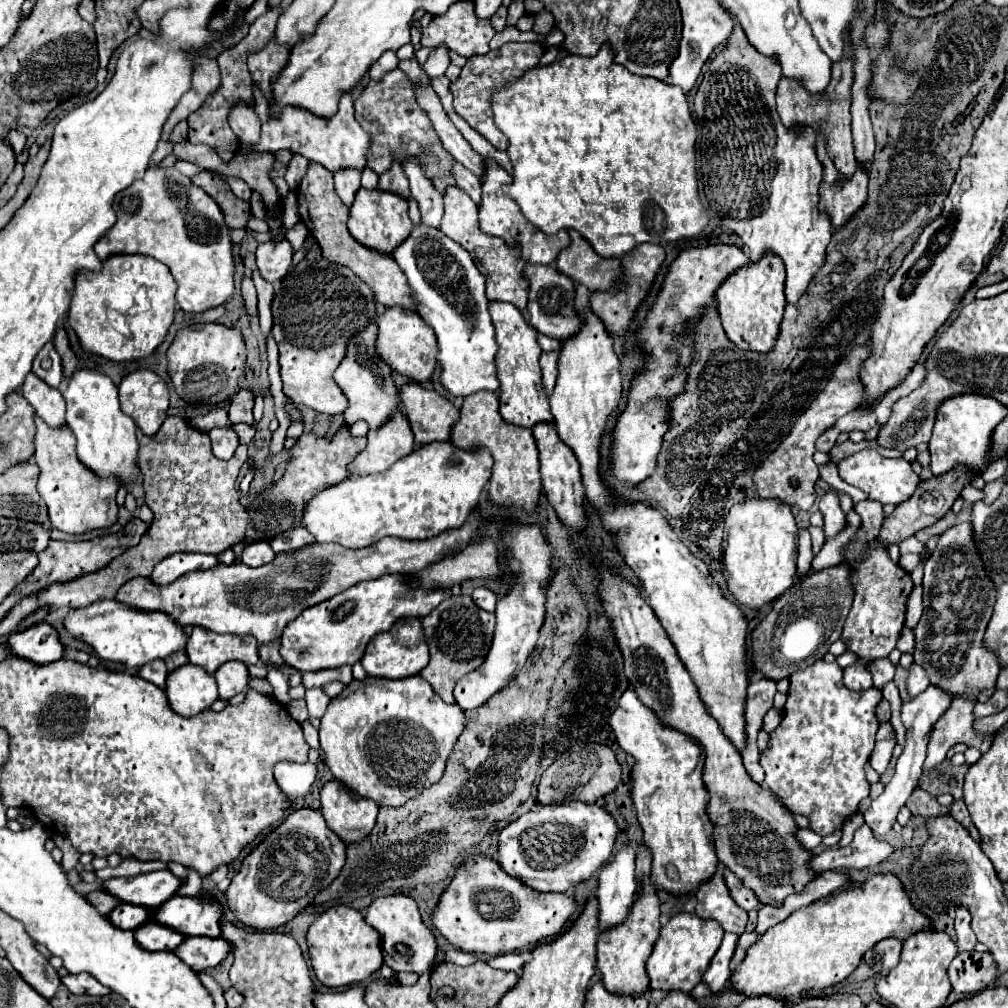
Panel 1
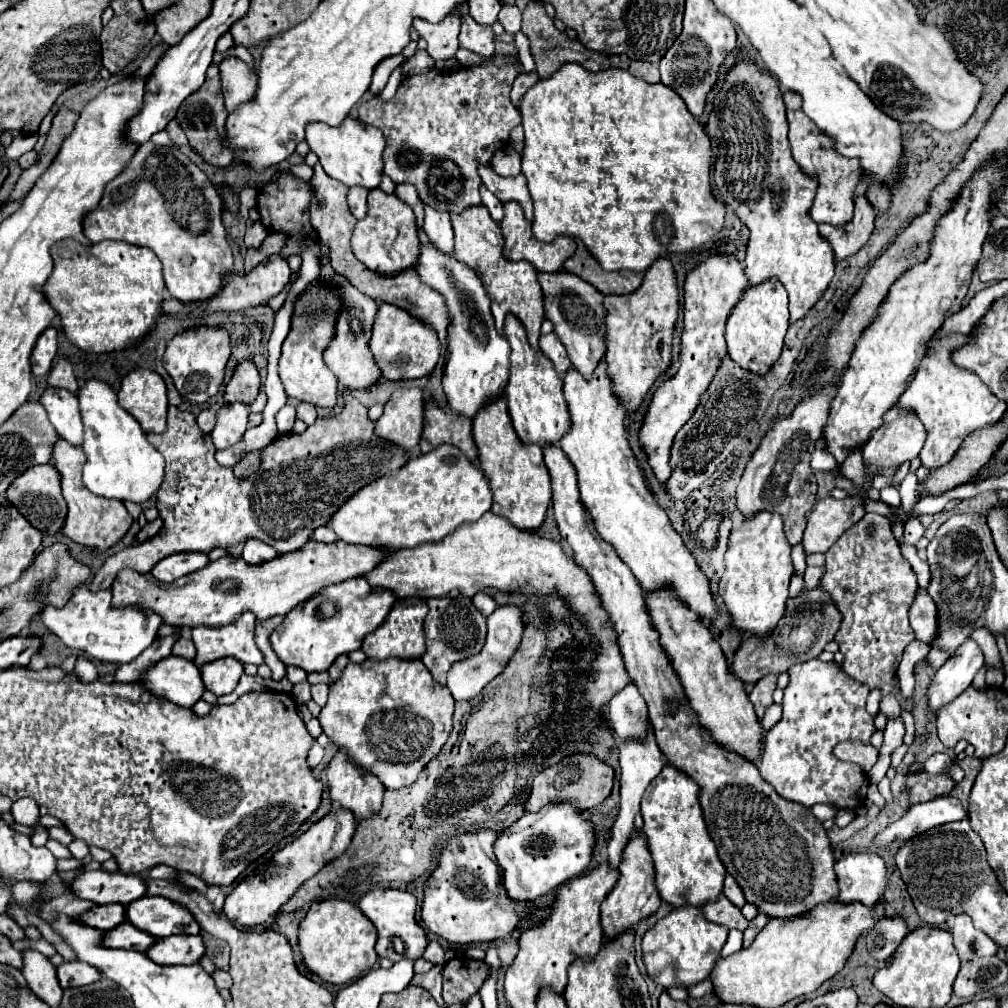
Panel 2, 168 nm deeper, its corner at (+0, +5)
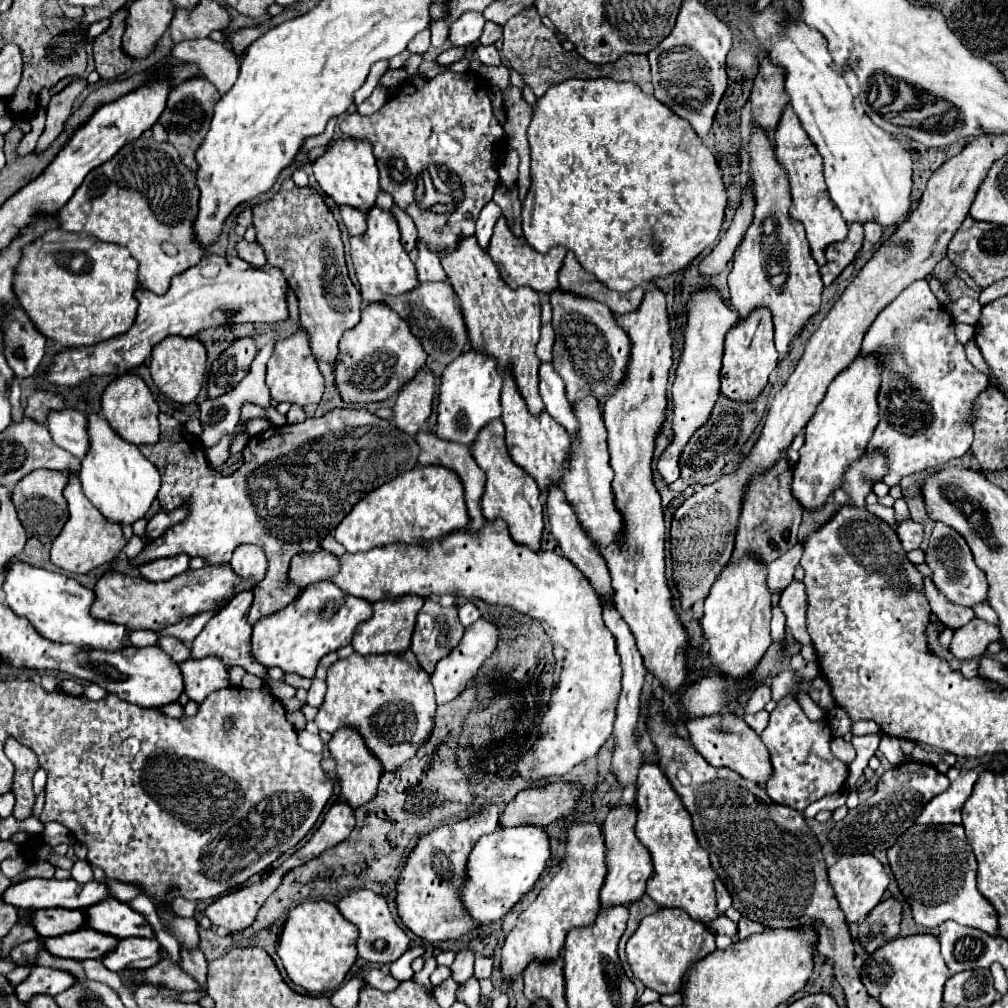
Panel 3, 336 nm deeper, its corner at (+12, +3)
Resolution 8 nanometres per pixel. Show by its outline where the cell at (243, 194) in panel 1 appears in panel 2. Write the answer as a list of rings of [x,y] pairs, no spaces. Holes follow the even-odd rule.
[[[252,188],[242,190],[242,194],[240,194],[240,214],[244,218],[248,218],[248,210],[256,206],[256,196],[258,196],[258,192],[252,190]]]

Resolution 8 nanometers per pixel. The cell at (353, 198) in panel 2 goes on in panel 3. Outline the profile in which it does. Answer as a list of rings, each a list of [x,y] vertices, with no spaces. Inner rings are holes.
[[[340,206],[340,214],[342,214],[342,220],[350,236],[358,236],[366,232],[366,214],[364,212],[348,208],[348,206]]]

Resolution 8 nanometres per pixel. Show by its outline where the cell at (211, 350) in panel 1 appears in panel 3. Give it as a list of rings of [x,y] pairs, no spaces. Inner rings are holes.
[[[168,336],[162,340],[150,356],[150,374],[154,384],[160,388],[164,396],[178,404],[190,404],[196,400],[202,380],[204,380],[204,370],[206,370],[206,348],[204,344],[192,336],[192,338],[182,338],[182,336]]]

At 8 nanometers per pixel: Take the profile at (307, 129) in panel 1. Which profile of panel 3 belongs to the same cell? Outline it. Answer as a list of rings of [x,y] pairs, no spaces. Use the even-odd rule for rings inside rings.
[[[354,138],[332,140],[326,152],[312,162],[312,170],[324,194],[328,194],[338,206],[350,204],[362,212],[368,212],[376,204],[380,184],[378,184],[378,170],[376,170],[376,158],[372,154],[372,144]]]

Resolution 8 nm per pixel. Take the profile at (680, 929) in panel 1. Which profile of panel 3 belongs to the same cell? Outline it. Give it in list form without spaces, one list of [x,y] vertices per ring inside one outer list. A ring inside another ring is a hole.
[[[660,908],[656,914],[642,918],[638,930],[626,944],[626,958],[634,976],[646,988],[658,994],[674,994],[680,992],[688,968],[714,950],[714,934],[702,922],[692,920],[684,910]]]

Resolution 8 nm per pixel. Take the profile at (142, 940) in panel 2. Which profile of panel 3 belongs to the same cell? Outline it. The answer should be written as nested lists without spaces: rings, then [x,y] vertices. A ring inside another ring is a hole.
[[[82,928],[78,932],[62,934],[56,938],[42,938],[40,944],[48,952],[60,958],[74,958],[74,960],[86,960],[86,958],[104,958],[108,950],[114,950],[120,940],[114,936],[104,936],[102,932],[96,932],[92,928]]]

